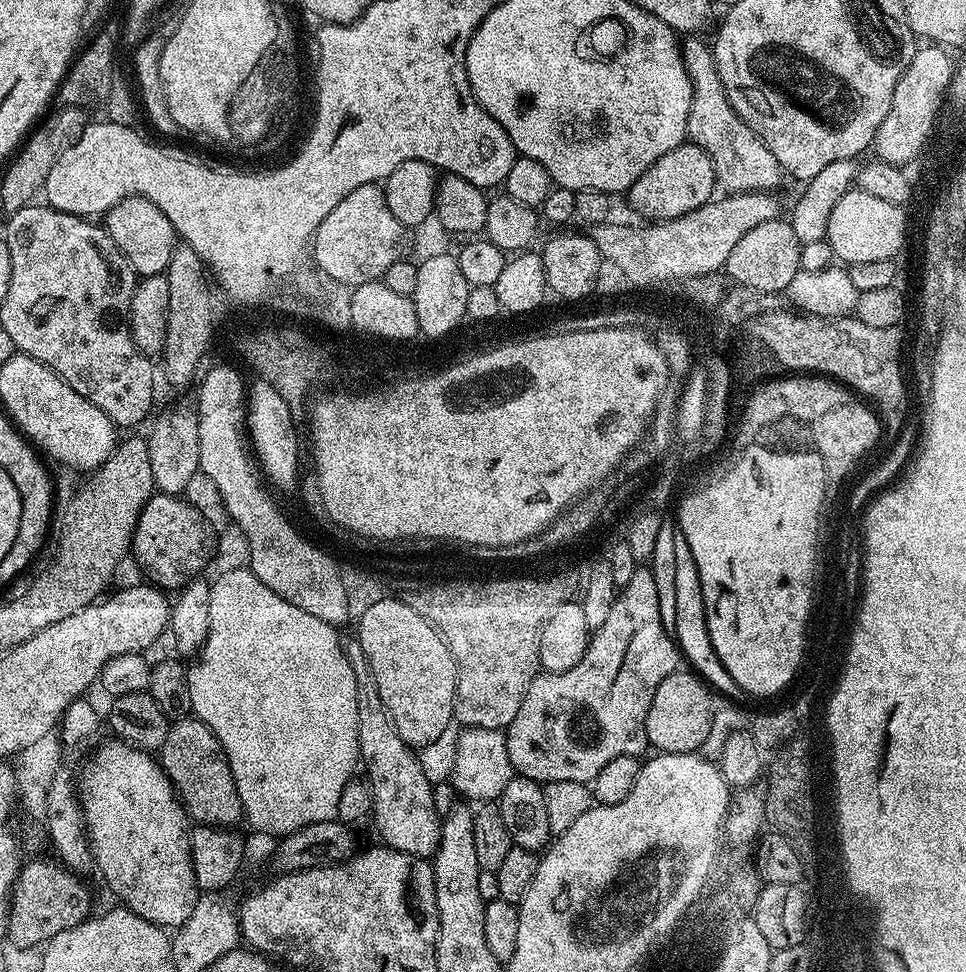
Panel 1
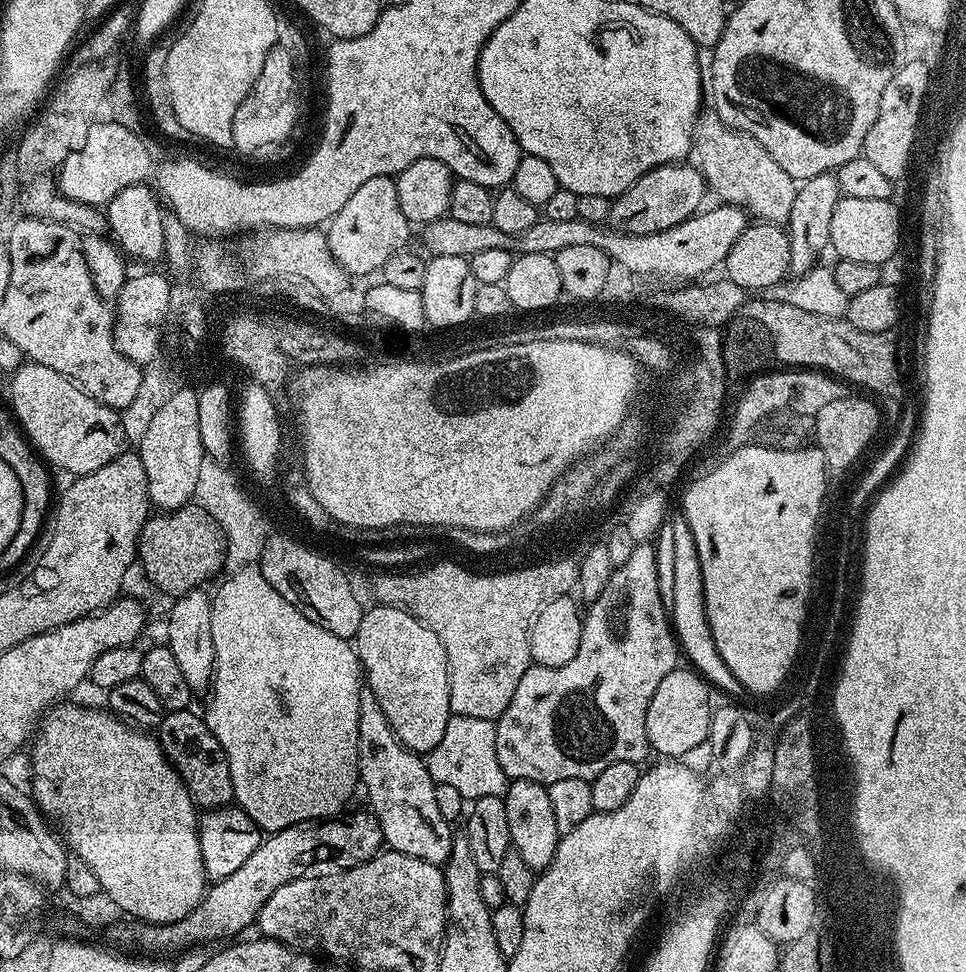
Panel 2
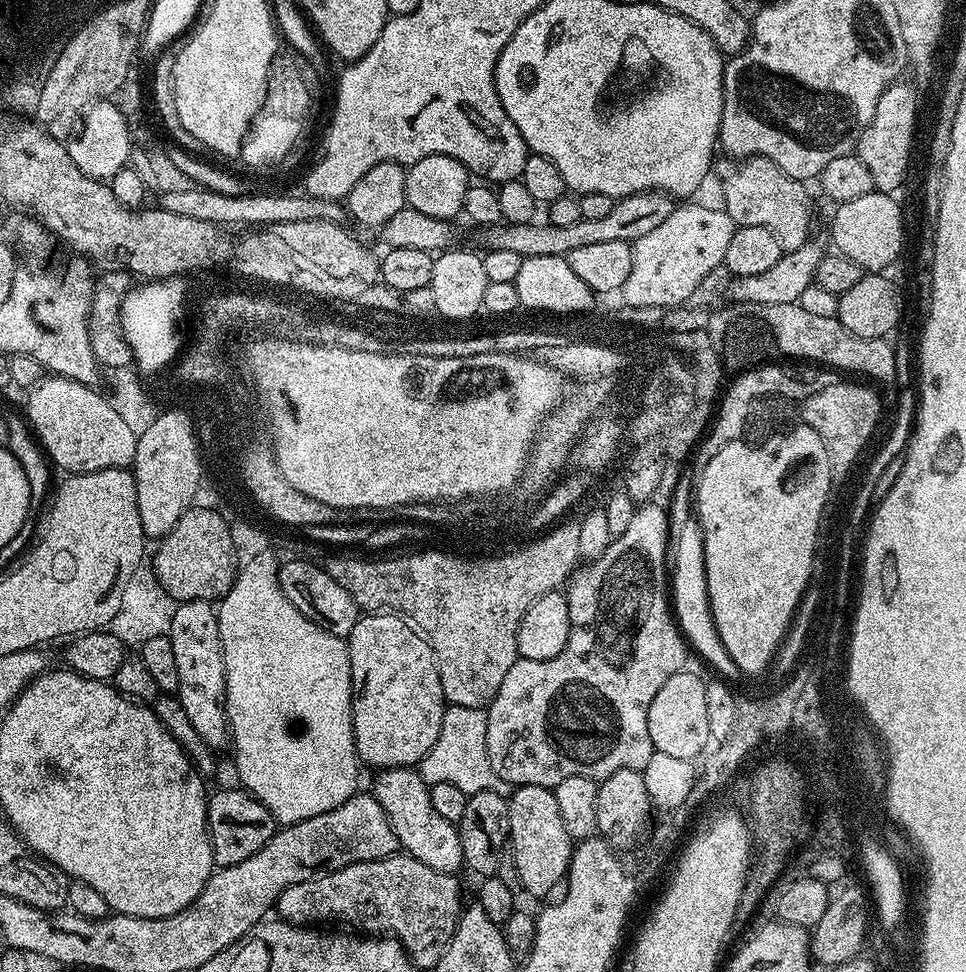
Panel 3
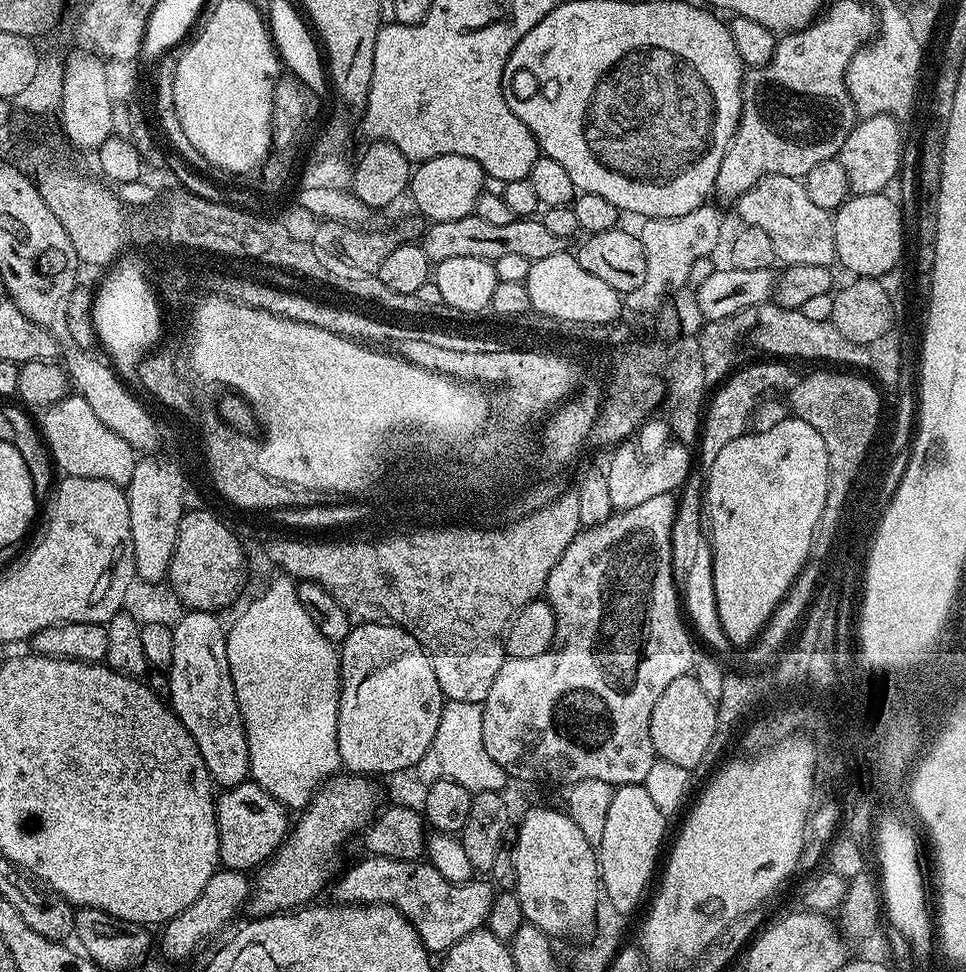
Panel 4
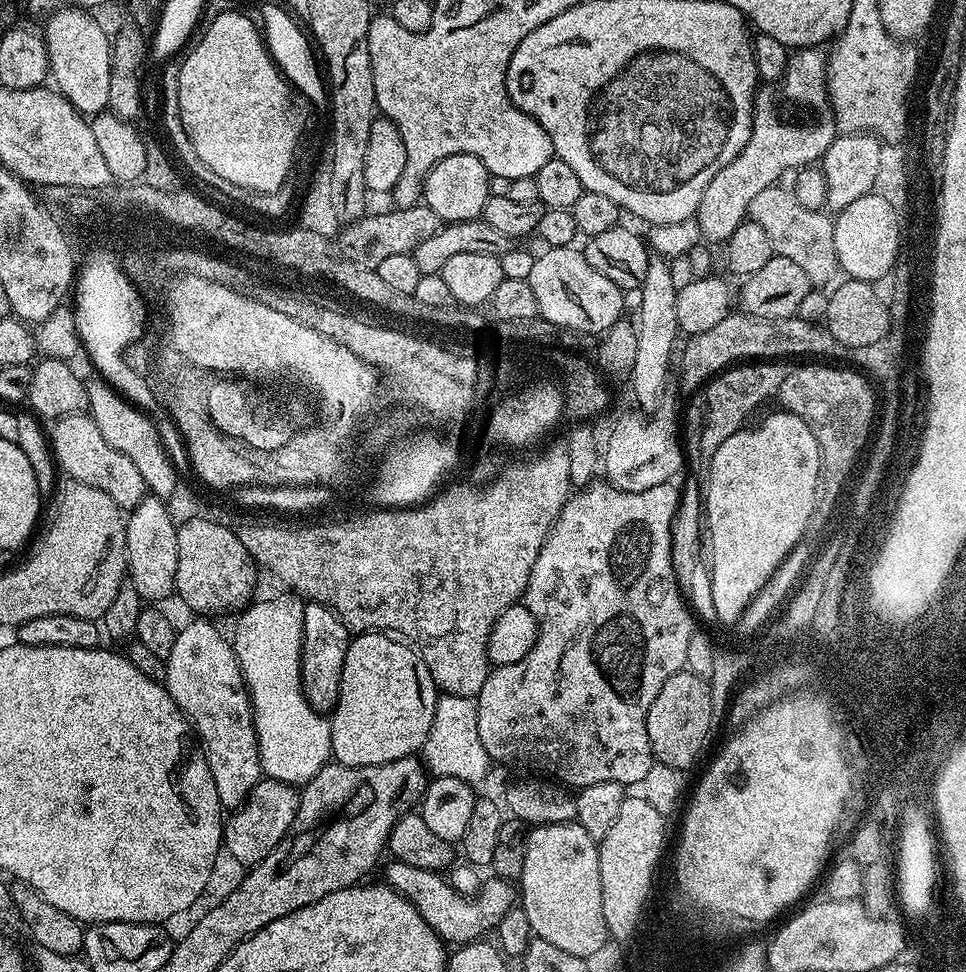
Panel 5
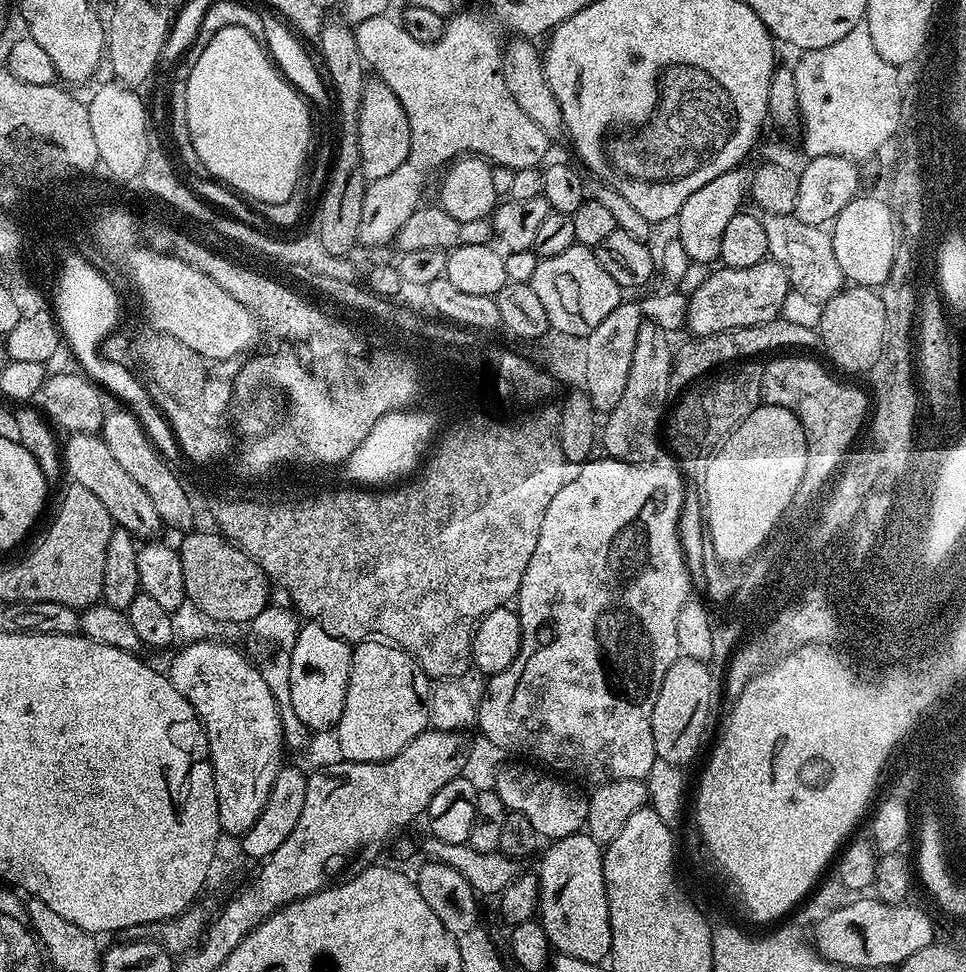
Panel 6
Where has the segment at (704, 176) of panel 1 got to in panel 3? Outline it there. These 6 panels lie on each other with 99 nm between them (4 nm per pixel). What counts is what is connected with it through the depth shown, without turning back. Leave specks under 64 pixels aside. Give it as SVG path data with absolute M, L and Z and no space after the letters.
M639 192L633 196L619 197L613 203L606 218L586 218L574 222L574 226L554 226L547 222L531 224L491 224L486 229L487 251L510 250L519 256L562 256L567 257L570 250L591 246L598 242L633 242L642 234L649 233L669 218L674 207L673 197L663 192Z

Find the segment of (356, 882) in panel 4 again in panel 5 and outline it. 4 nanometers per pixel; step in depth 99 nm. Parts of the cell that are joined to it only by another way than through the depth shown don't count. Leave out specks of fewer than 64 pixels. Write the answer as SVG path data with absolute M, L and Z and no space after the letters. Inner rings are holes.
M399 862L389 863L388 877L386 883L398 894L402 894L426 918L441 940L452 946L473 943L484 931L499 924L500 919L509 910L517 907L518 888L513 881L501 880L499 878L485 879L481 890L471 899L455 891L439 872L422 870L418 866L401 864ZM452 943L452 944L451 944Z

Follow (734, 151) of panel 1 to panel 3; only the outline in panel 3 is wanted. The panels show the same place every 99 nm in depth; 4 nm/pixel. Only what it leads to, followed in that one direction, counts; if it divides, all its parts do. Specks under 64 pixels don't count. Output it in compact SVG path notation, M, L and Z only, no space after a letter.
M750 156L728 162L720 172L720 192L724 195L722 208L728 212L736 226L762 226L778 238L784 252L798 250L808 242L812 232L812 204L808 201L805 181L786 174L764 156Z

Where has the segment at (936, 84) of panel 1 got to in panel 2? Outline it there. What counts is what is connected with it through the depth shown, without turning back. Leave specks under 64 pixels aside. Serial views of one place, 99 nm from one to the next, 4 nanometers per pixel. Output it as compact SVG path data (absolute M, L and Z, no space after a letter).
M911 64L911 67L900 67L898 74L890 78L886 90L882 90L882 102L878 106L878 118L874 126L870 126L870 134L866 134L866 142L862 155L870 158L882 174L892 181L899 178L905 169L905 156L908 154L909 140L912 140L912 129L916 123L917 108L920 105L921 92L924 92L925 74L927 65Z

